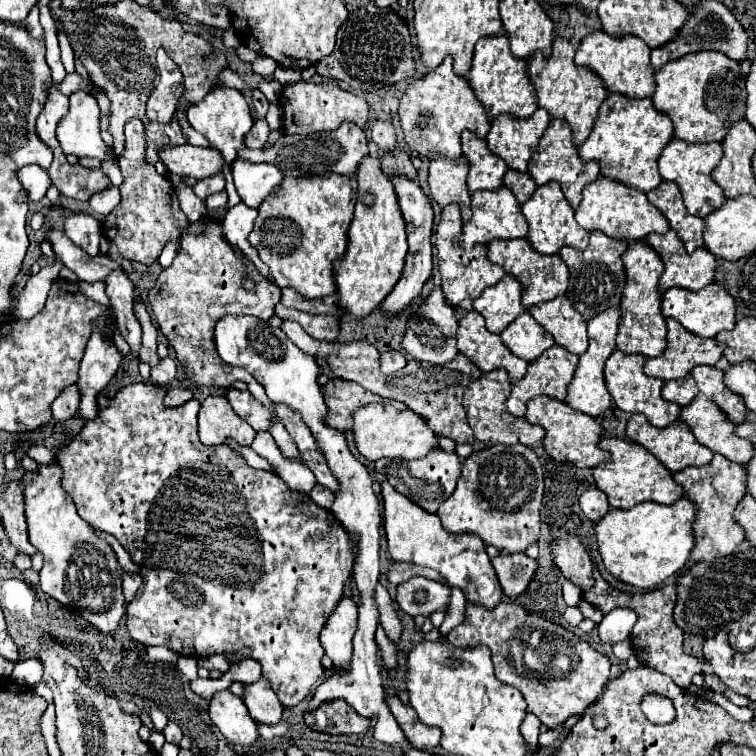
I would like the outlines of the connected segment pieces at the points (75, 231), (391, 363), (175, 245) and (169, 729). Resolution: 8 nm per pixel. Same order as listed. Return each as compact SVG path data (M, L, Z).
M71 214L65 220L65 234L77 246L81 246L87 254L99 254L99 238L101 238L101 222L91 214Z
M385 352L385 354L381 354L381 372L387 374L387 376L395 374L395 372L401 370L405 364L407 364L407 362L405 362L403 354L399 354L399 352Z
M179 240L169 241L158 258L159 266L161 268L169 267L177 254L177 250L179 250Z
M169 722L169 724L165 726L165 730L163 730L163 736L165 736L167 742L179 744L179 740L183 738L183 732L181 732L181 728L179 728L175 722Z

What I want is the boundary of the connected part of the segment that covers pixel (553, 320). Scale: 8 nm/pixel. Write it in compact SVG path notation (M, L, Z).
M567 296L539 302L529 308L529 314L533 314L533 318L555 338L555 344L567 348L577 356L587 350L587 322L577 310L573 310L573 304Z

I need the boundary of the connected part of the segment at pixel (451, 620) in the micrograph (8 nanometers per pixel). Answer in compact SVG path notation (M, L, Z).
M453 588L451 590L451 602L449 602L449 610L445 612L445 622L441 624L439 631L445 637L453 628L457 628L461 622L465 622L465 596L461 590Z

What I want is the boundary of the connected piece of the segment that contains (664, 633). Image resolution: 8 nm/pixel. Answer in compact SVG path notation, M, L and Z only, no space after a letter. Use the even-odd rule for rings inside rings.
M593 562L593 578L595 578L595 584L591 588L583 590L583 598L589 604L593 604L595 608L599 608L604 615L619 606L625 606L625 608L631 608L633 612L637 612L637 622L631 632L635 656L639 658L639 662L643 666L669 676L680 688L687 689L692 684L692 677L703 670L707 660L689 656L683 652L683 630L673 620L673 608L677 602L677 586L663 586L659 590L645 592L645 594L621 592L621 590L613 588L609 582L605 582L605 578L597 570L595 562Z

